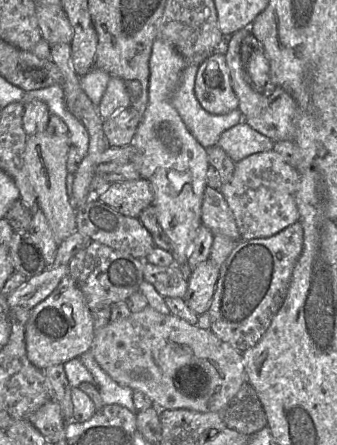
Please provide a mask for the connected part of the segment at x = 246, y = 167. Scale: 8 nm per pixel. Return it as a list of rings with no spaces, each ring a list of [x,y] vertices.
[[[274,150],[250,155],[236,163],[231,180],[223,184],[224,195],[243,240],[271,237],[299,221],[295,194],[300,174]]]

